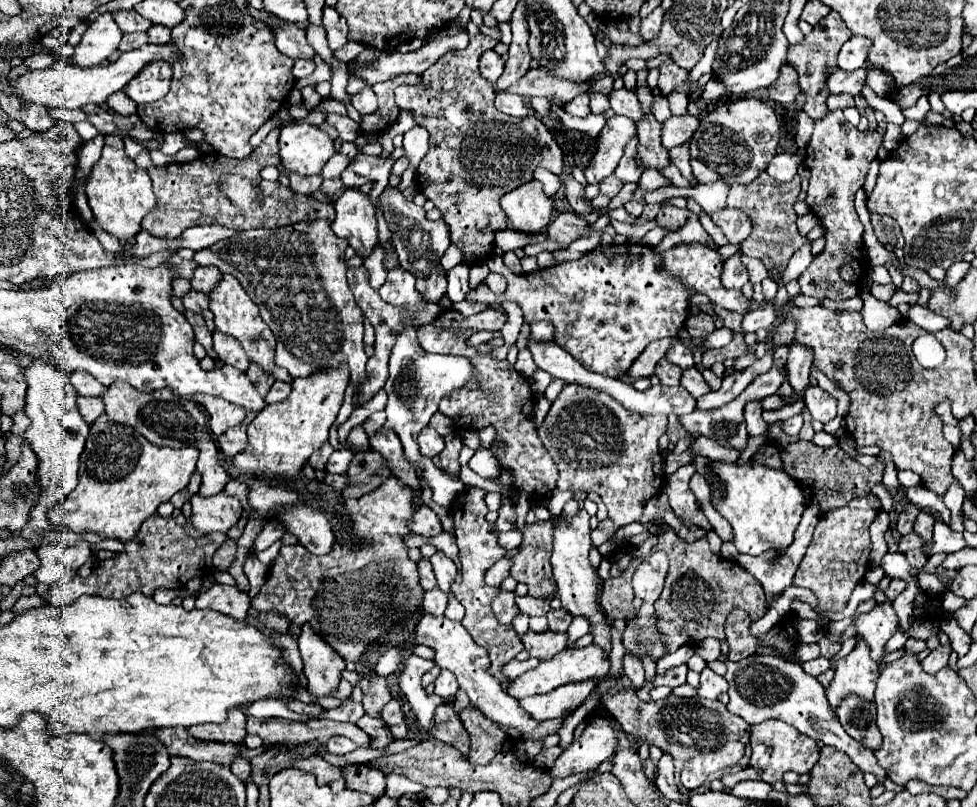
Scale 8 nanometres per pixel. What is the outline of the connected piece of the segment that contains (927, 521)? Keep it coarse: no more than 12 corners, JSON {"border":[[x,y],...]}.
{"border":[[920,511],[914,521],[914,531],[926,539],[926,553],[932,545],[934,515]]}

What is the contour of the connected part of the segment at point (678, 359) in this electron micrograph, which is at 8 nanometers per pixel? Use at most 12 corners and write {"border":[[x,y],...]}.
{"border":[[684,341],[668,349],[674,365],[688,369],[694,365],[692,351]]}

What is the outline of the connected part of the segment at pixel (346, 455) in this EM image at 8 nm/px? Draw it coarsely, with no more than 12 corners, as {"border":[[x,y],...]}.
{"border":[[334,451],[326,463],[328,473],[346,473],[354,453]]}

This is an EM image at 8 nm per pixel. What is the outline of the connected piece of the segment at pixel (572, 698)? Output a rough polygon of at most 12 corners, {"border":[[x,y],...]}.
{"border":[[562,685],[546,695],[520,699],[520,707],[534,719],[562,717],[580,705],[594,689]]}

